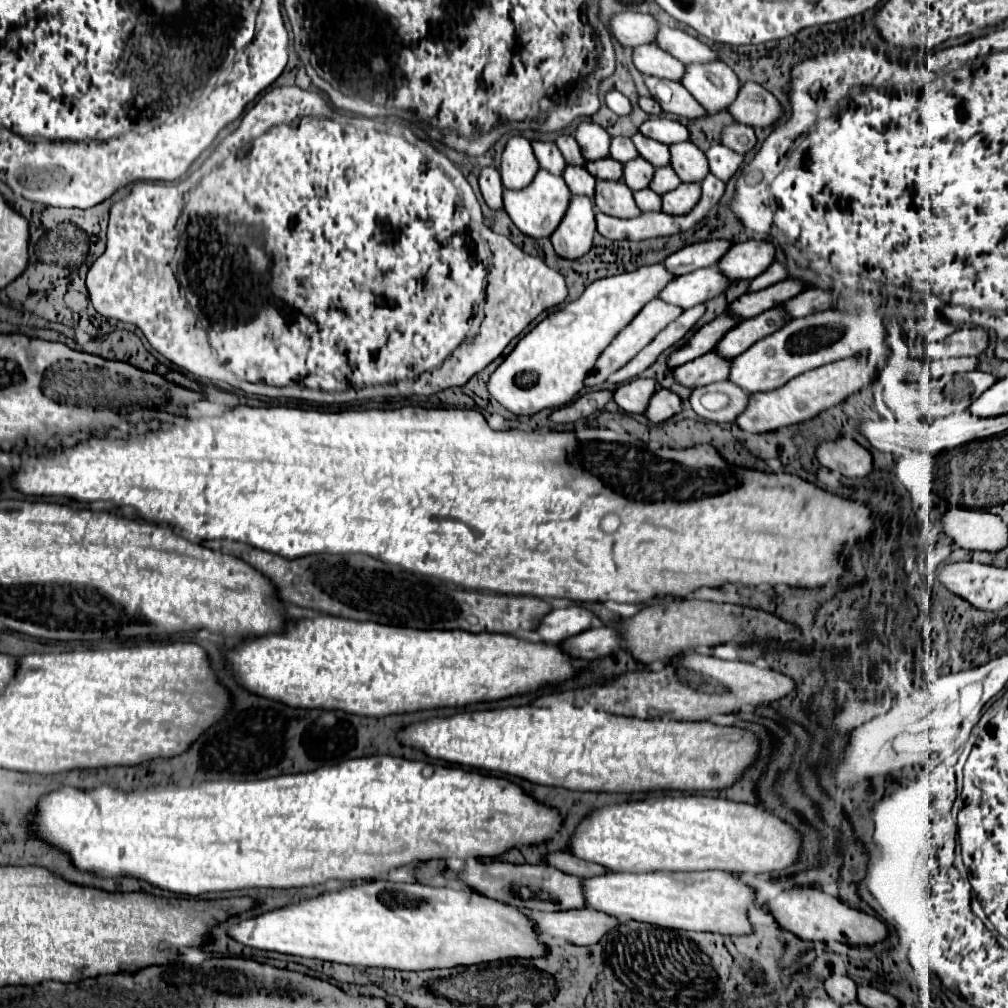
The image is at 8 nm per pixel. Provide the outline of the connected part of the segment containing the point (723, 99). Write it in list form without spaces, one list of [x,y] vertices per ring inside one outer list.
[[[692,62],[686,66],[682,86],[708,110],[726,110],[740,88],[738,76],[724,62]]]

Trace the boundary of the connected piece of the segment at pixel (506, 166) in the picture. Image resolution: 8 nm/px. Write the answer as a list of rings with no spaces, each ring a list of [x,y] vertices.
[[[512,136],[502,150],[502,184],[510,190],[520,190],[526,182],[532,182],[538,172],[538,160],[532,154],[532,146],[524,136]]]

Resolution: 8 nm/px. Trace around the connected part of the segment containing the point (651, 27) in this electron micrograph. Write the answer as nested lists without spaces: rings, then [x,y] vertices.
[[[616,12],[610,18],[610,32],[622,46],[640,46],[644,42],[654,42],[656,20],[640,12]]]

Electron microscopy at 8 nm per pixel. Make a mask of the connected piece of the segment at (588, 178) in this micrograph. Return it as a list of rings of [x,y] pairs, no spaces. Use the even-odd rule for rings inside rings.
[[[566,166],[562,178],[566,180],[572,194],[586,194],[588,198],[594,196],[596,178],[584,166]]]

